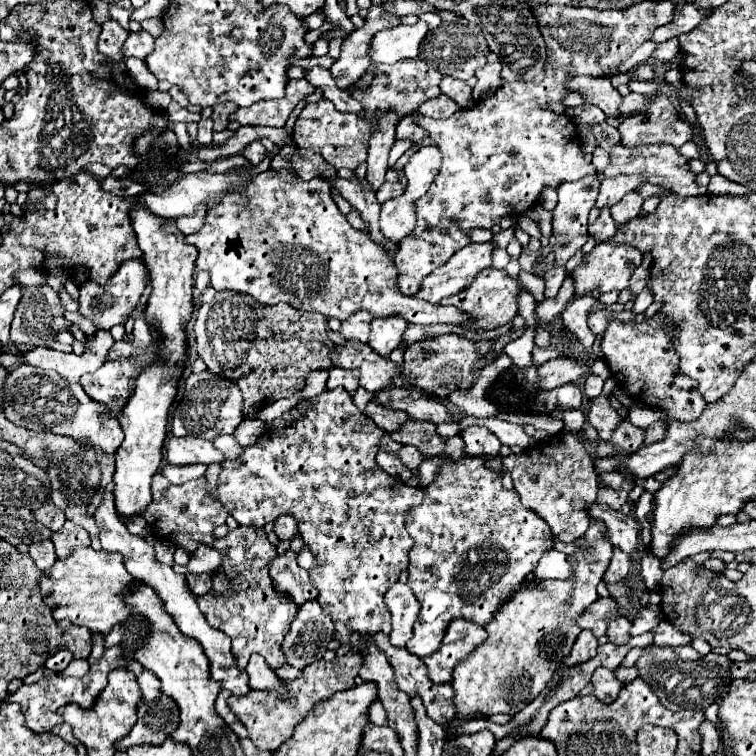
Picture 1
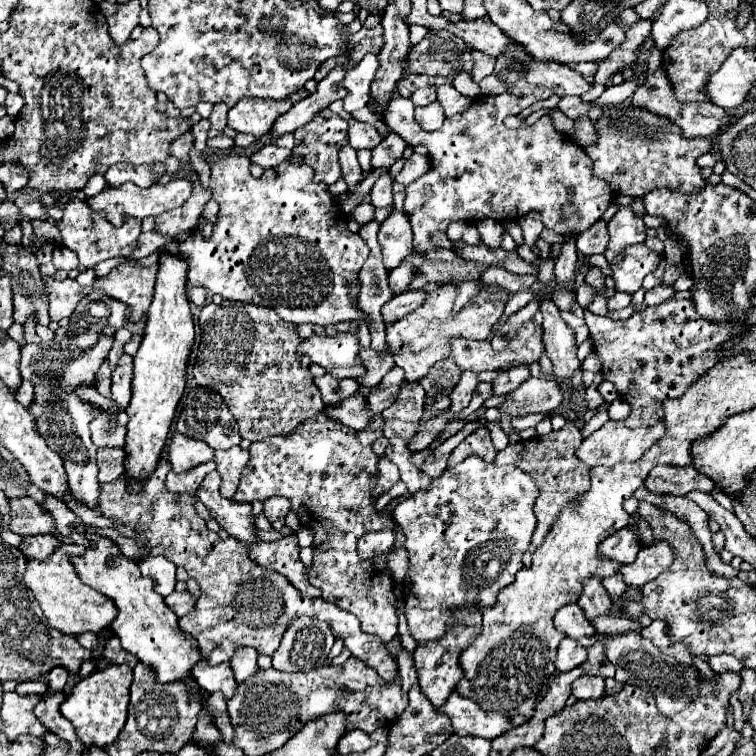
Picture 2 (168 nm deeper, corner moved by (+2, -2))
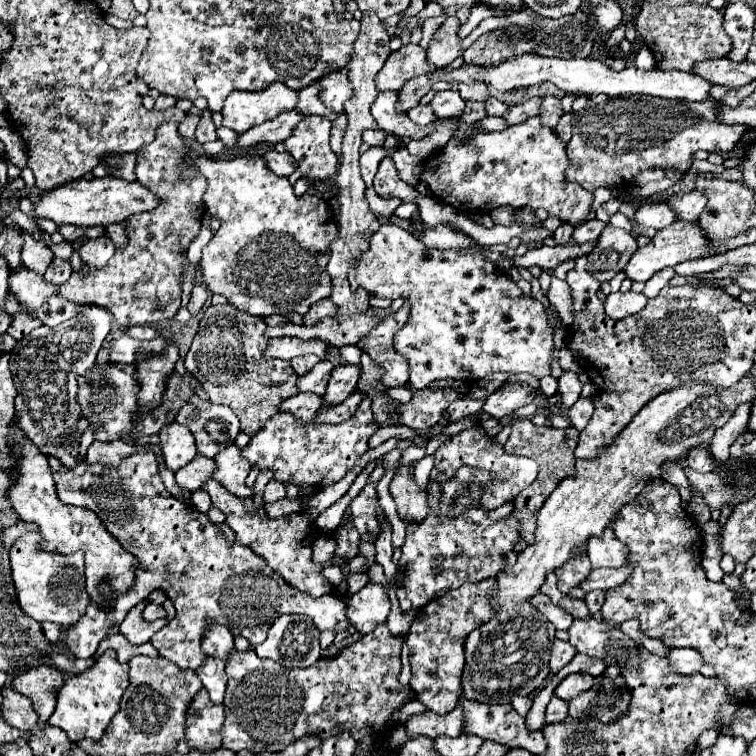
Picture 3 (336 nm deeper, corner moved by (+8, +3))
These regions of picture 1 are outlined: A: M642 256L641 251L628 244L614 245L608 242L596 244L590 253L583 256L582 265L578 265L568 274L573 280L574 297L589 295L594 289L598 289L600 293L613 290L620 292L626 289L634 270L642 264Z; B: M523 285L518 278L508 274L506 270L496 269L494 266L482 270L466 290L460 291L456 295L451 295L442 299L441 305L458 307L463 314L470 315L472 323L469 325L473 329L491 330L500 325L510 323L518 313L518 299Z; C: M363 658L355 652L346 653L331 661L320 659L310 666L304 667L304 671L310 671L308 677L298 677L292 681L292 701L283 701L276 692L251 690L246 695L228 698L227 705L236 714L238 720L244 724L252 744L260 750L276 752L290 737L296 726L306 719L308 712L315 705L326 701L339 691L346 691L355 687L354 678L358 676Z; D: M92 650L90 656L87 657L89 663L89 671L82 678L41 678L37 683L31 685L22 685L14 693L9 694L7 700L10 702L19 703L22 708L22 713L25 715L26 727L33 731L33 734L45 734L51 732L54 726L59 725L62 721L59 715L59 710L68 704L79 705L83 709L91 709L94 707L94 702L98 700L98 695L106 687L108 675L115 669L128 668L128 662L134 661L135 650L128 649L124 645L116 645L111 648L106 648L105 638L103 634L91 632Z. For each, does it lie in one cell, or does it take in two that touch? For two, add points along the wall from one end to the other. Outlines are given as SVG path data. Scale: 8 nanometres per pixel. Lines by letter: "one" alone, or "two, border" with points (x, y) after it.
A: one
B: one
C: one
D: one

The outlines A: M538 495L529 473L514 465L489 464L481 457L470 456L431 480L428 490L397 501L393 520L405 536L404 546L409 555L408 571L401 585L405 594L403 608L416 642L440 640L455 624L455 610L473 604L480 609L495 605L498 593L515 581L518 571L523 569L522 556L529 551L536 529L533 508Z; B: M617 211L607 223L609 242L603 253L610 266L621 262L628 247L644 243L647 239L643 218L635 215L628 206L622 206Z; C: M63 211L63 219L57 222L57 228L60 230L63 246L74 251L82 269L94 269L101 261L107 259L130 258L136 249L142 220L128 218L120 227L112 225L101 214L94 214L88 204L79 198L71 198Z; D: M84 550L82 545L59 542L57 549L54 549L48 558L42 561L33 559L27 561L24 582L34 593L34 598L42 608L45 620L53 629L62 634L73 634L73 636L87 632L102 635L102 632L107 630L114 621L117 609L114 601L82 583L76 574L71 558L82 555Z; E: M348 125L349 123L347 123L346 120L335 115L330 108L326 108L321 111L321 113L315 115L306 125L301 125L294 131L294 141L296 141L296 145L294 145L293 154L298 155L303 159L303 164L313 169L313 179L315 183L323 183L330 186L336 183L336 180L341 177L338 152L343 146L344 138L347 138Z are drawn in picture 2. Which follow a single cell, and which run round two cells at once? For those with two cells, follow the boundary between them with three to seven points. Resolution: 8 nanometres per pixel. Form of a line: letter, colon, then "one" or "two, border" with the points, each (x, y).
A: one
B: one
C: one
D: one
E: one

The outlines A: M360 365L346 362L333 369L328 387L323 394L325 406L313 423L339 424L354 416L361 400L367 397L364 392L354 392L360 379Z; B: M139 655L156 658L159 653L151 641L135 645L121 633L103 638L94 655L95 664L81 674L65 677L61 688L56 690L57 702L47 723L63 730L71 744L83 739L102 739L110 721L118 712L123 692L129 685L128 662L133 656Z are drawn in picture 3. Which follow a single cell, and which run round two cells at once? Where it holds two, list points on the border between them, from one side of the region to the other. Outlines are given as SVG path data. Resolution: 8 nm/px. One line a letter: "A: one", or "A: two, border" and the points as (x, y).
A: two, border (353, 393), (339, 403), (325, 406)
B: two, border (95, 660), (106, 649), (111, 648), (121, 662), (127, 663)

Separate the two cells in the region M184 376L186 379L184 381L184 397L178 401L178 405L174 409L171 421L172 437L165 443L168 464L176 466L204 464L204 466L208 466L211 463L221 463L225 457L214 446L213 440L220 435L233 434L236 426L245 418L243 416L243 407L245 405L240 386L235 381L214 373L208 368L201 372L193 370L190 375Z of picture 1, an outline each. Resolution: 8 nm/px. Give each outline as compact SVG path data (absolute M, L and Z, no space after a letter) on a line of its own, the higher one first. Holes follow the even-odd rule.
M204 369L201 372L198 370L192 371L190 375L184 375L184 397L178 401L174 414L172 415L172 429L171 435L175 437L198 437L207 440L214 440L220 435L233 434L236 426L239 425L243 419L244 399L242 398L242 391L240 386L235 381L228 379L210 369Z
M172 436L165 443L166 459L170 465L221 463L224 455L214 446L213 440L198 437Z

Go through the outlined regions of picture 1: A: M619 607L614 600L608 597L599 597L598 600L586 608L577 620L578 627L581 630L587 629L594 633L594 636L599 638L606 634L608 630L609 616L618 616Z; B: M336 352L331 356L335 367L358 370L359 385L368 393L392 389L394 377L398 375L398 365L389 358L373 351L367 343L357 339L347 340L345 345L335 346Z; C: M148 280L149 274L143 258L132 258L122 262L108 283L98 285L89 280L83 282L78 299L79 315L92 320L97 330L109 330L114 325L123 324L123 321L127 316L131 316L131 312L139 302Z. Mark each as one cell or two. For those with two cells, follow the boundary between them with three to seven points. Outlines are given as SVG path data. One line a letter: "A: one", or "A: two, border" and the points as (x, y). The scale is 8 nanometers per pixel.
A: one
B: one
C: one

